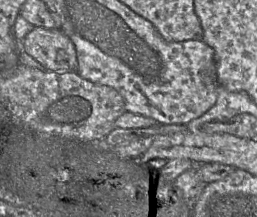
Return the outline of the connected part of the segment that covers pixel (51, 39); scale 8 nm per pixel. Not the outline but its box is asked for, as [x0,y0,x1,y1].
[21,27,76,72]

